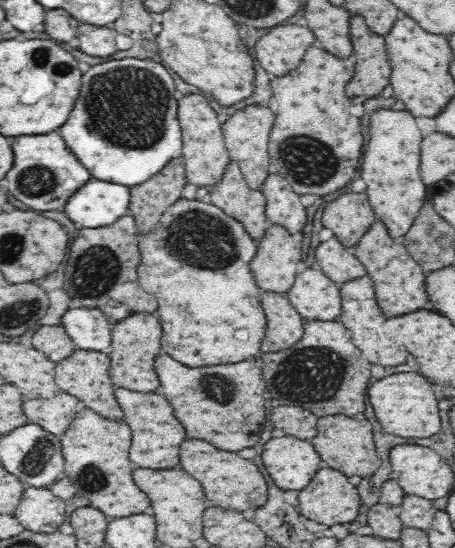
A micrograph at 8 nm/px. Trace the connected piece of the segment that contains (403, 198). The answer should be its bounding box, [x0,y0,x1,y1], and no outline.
[362,110,428,240]

